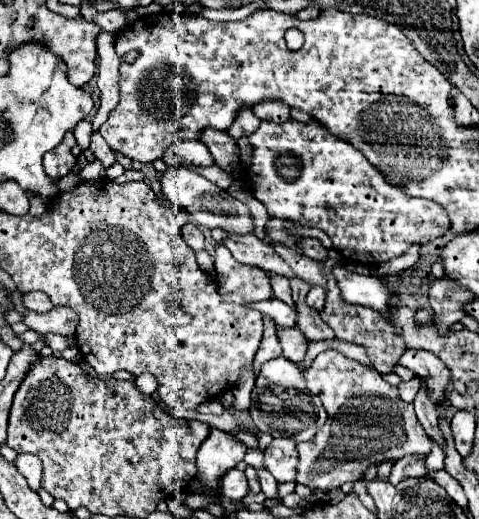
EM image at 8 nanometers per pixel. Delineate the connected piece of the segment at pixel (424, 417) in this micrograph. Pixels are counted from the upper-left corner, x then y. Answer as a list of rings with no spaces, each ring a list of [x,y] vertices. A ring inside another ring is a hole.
[[[422,387],[414,399],[414,409],[416,409],[416,415],[418,415],[418,421],[422,423],[422,427],[426,429],[426,433],[429,437],[432,437],[434,441],[438,441],[438,445],[442,447],[444,439],[440,435],[440,429],[438,429],[438,415],[436,415],[436,407],[428,395],[426,387]]]

